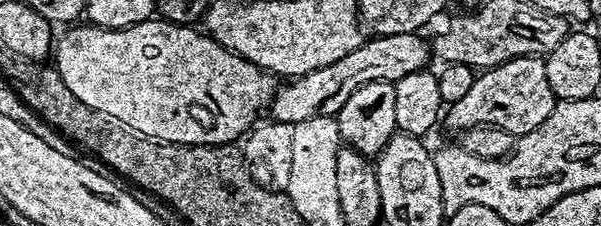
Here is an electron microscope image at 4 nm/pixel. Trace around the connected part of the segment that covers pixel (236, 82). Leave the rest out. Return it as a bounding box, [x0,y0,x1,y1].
[53,19,276,145]

